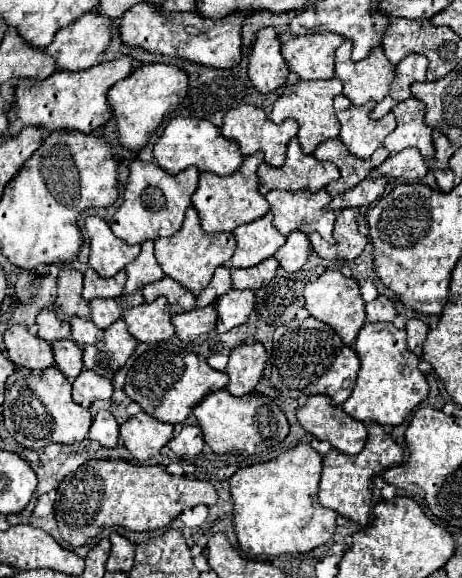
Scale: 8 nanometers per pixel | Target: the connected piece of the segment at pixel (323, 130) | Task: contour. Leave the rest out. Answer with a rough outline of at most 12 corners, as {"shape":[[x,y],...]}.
{"shape":[[337,78],[287,86],[271,120],[299,124],[303,154],[339,134]]}

